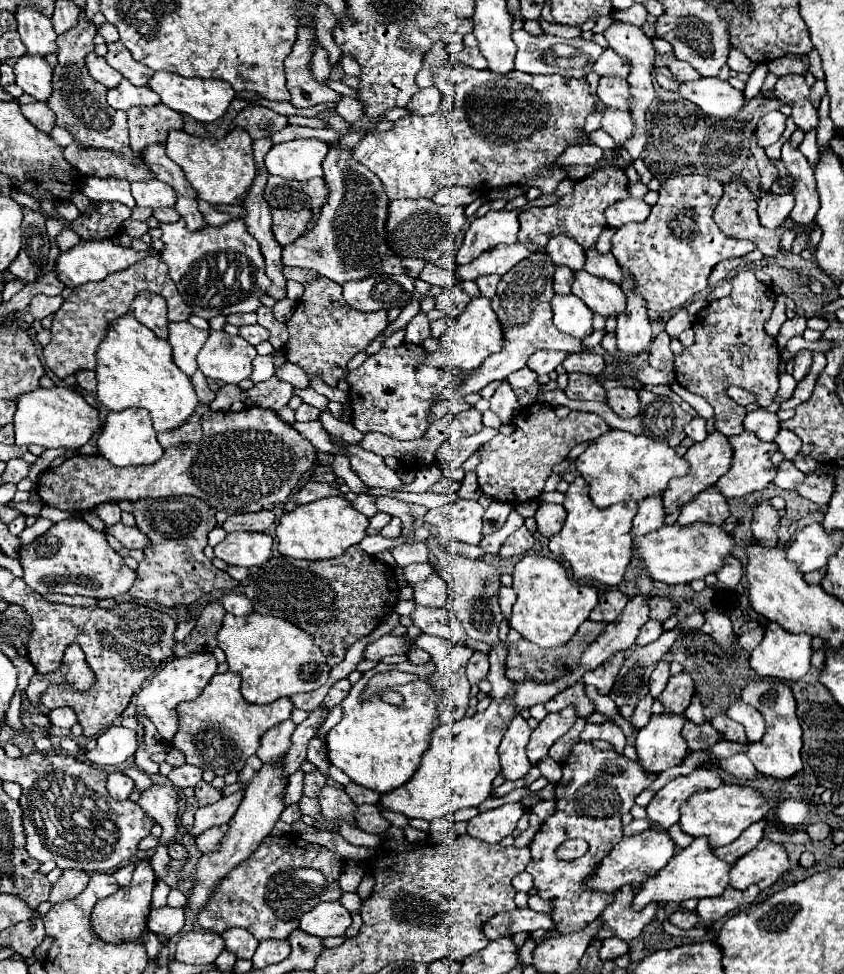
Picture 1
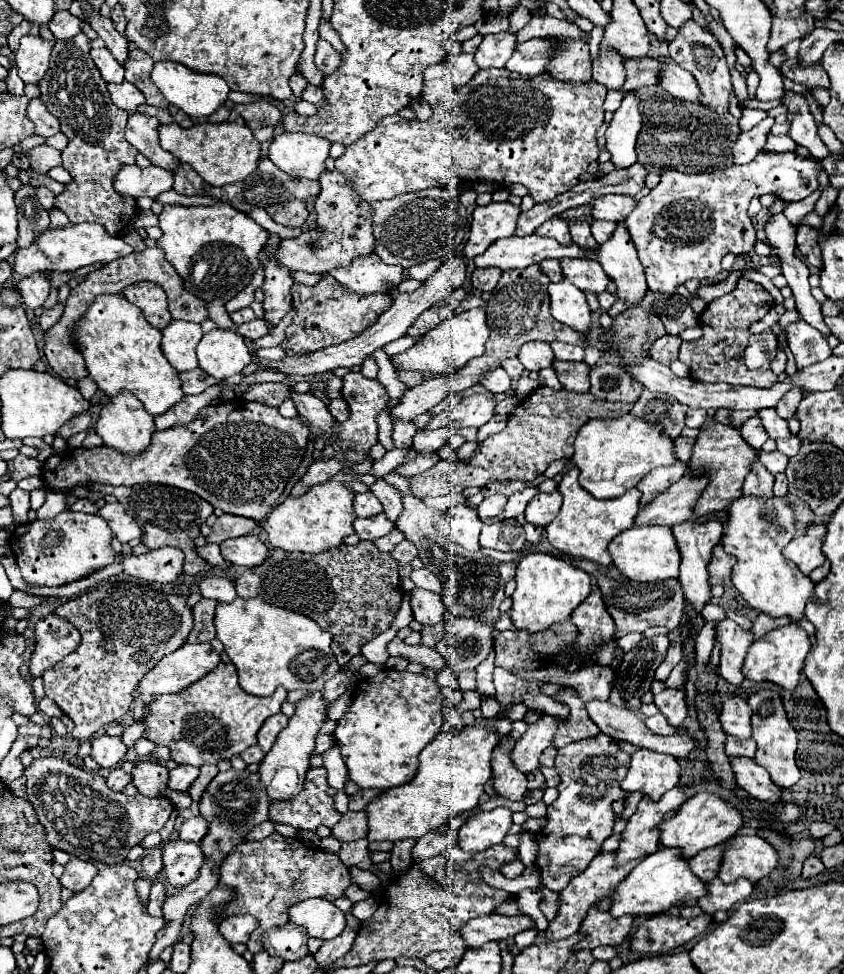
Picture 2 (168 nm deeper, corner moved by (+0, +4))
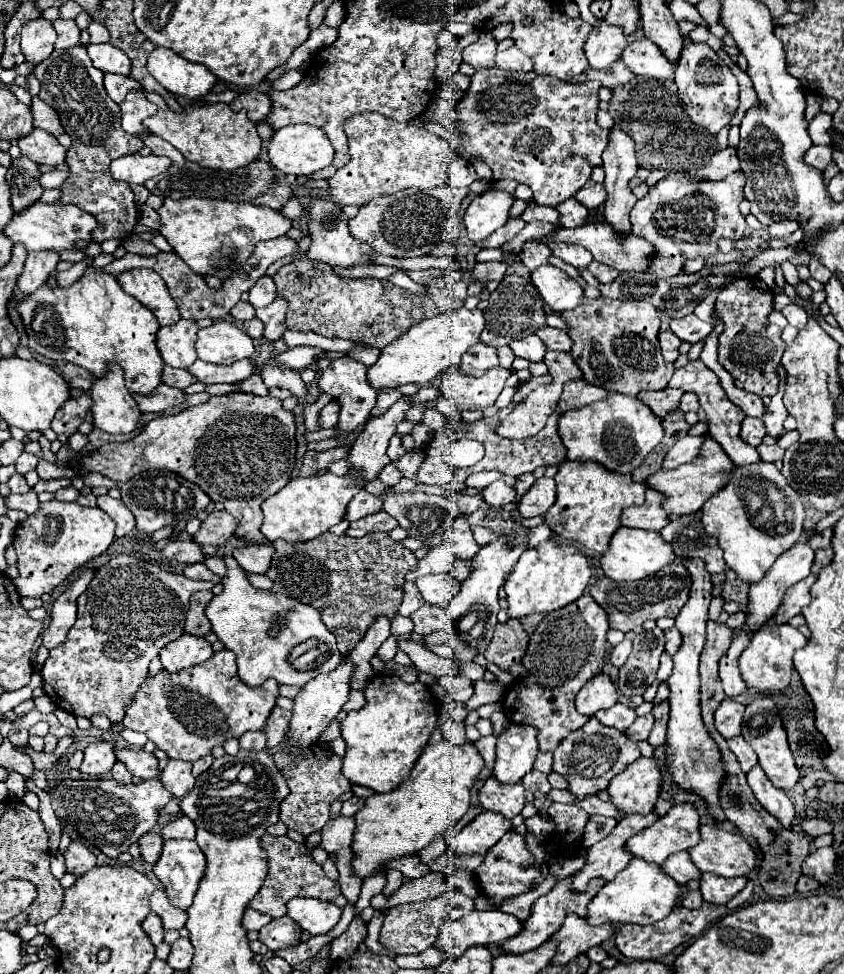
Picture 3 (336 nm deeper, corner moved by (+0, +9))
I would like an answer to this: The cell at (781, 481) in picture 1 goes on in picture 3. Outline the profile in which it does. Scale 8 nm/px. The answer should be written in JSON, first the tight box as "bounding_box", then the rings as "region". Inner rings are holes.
{"bounding_box":[756,444,784,462],"region":[[[760,444],[756,450],[758,450],[762,462],[778,462],[778,460],[782,460],[782,456],[784,456],[784,450],[782,450],[780,446],[776,446],[776,444],[774,444],[774,446]]]}

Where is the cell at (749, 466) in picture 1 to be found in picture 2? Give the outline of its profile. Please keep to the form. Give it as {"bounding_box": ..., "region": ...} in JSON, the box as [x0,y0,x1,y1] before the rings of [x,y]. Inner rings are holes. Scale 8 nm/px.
{"bounding_box":[690,421,758,515],"region":[[[710,421],[708,425],[702,425],[690,457],[690,471],[702,473],[708,477],[706,489],[700,493],[696,505],[692,507],[694,515],[708,515],[714,511],[724,511],[732,499],[738,499],[742,495],[742,483],[744,477],[750,471],[750,465],[758,459],[758,451],[746,445],[746,441],[740,437],[740,431],[734,431],[734,427]]]}

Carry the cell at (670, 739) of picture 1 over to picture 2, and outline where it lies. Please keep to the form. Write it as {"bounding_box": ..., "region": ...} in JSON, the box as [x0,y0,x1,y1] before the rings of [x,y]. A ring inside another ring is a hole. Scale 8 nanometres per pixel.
{"bounding_box":[620,749,680,801],"region":[[[638,749],[626,779],[620,783],[624,793],[642,793],[650,801],[660,799],[680,781],[680,765],[676,757],[662,755],[650,749]]]}

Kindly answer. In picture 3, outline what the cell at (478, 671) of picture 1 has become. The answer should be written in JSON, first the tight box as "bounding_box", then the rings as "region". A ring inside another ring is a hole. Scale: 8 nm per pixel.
{"bounding_box":[440,672,474,702],"region":[[[458,672],[456,676],[444,676],[444,678],[440,678],[440,684],[446,688],[448,696],[452,700],[458,700],[458,702],[466,702],[472,696],[472,692],[474,692],[472,680],[466,678],[462,672]]]}

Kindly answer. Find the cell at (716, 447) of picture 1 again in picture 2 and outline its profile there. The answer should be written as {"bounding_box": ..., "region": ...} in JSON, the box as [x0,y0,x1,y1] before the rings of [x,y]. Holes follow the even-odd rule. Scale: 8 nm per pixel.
{"bounding_box":[634,475,706,525],"region":[[[684,475],[678,483],[668,487],[656,499],[652,499],[644,509],[634,517],[634,525],[666,525],[684,523],[692,517],[694,501],[698,493],[706,487],[706,479],[700,475]]]}

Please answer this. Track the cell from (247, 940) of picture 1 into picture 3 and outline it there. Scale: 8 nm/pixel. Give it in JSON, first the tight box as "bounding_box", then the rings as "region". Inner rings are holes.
{"bounding_box":[242,908,272,930],"region":[[[248,908],[248,910],[244,912],[244,916],[242,916],[242,928],[244,928],[244,930],[260,930],[260,928],[266,926],[270,920],[272,920],[270,916],[260,914],[260,912]]]}

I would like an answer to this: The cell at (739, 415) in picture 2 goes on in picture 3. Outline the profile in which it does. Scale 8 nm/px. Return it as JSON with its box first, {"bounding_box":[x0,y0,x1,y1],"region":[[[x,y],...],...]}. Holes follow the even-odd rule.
{"bounding_box":[670,360,760,466],"region":[[[694,360],[694,362],[688,362],[684,368],[678,368],[670,380],[672,388],[682,388],[684,392],[694,392],[698,398],[700,398],[700,406],[702,410],[706,412],[708,416],[708,430],[710,430],[710,436],[714,440],[718,440],[718,444],[724,448],[724,452],[730,456],[730,460],[736,464],[736,466],[744,466],[744,464],[758,464],[760,462],[760,456],[756,452],[756,448],[752,448],[750,444],[746,444],[742,438],[740,438],[740,424],[742,420],[746,418],[746,414],[742,414],[742,410],[738,410],[738,406],[734,406],[734,402],[730,402],[726,398],[726,392],[722,390],[720,382],[718,382],[718,376],[708,370],[700,360]]]}

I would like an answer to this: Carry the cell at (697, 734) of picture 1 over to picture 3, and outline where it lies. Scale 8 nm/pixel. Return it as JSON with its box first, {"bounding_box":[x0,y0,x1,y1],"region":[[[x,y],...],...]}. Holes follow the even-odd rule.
{"bounding_box":[626,714,654,742],"region":[[[646,714],[646,716],[640,716],[636,718],[634,726],[630,726],[630,730],[626,732],[626,736],[632,740],[632,742],[638,742],[638,740],[646,740],[650,730],[654,726],[654,716],[652,714]]]}

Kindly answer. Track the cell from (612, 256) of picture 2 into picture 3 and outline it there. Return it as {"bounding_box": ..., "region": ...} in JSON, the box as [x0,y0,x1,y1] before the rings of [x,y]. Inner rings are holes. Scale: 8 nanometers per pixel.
{"bounding_box":[602,126,638,238],"region":[[[612,126],[610,134],[608,134],[608,146],[602,154],[602,166],[606,172],[606,180],[604,180],[604,188],[608,192],[608,200],[604,204],[604,214],[606,214],[606,224],[610,224],[610,228],[620,236],[626,238],[628,234],[632,234],[632,224],[630,224],[630,210],[634,206],[634,202],[638,200],[632,190],[628,188],[630,178],[636,174],[638,164],[636,164],[636,154],[634,154],[634,140],[622,130],[622,126]]]}

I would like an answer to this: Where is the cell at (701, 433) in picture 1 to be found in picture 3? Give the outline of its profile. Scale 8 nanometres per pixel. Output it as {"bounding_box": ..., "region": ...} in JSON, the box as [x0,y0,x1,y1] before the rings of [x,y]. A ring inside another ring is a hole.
{"bounding_box":[680,392,700,412],"region":[[[686,392],[682,396],[682,404],[680,404],[680,410],[682,412],[698,412],[700,408],[700,402],[698,402],[698,396],[692,394],[692,392]]]}

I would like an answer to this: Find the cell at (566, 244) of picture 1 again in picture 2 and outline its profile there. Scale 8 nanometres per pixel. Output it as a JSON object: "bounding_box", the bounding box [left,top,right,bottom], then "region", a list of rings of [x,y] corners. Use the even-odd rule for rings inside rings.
{"bounding_box":[536,217,572,245],"region":[[[554,217],[546,223],[542,223],[538,229],[536,229],[536,235],[540,237],[552,237],[564,245],[570,245],[572,239],[570,239],[570,231],[568,231],[568,223],[562,219],[562,217]]]}

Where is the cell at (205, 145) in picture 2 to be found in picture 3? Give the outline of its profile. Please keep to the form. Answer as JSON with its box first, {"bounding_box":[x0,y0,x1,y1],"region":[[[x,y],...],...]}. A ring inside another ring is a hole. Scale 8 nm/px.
{"bounding_box":[144,103,262,170],"region":[[[225,103],[208,104],[208,106],[192,106],[182,110],[180,114],[172,110],[158,110],[158,114],[146,118],[144,126],[178,148],[186,160],[196,162],[210,170],[236,170],[254,162],[262,148],[262,138],[256,132],[256,124],[248,120],[246,110],[234,112]]]}

